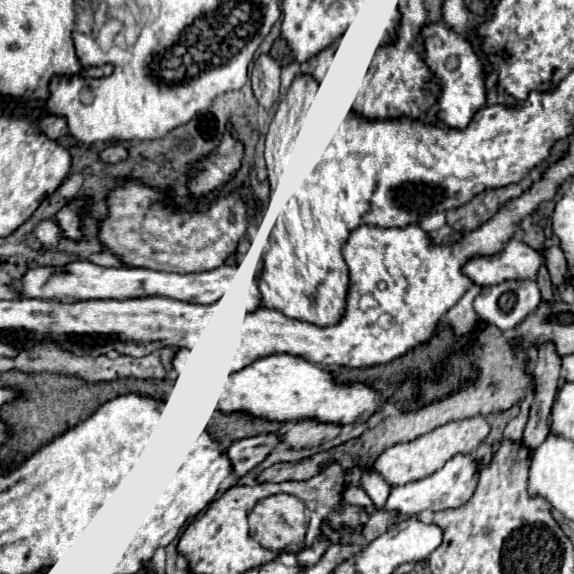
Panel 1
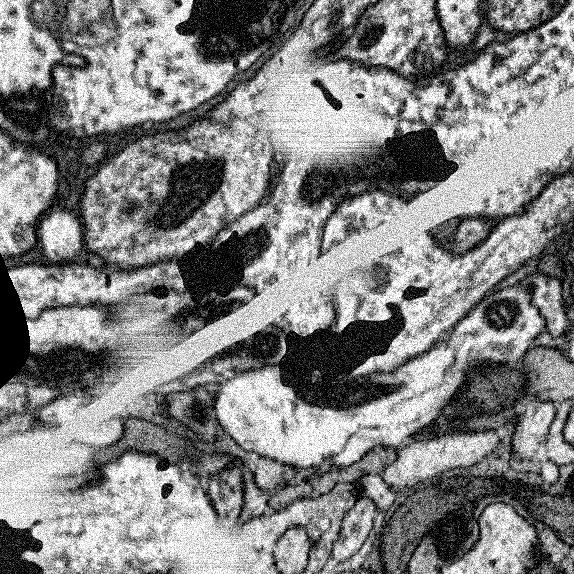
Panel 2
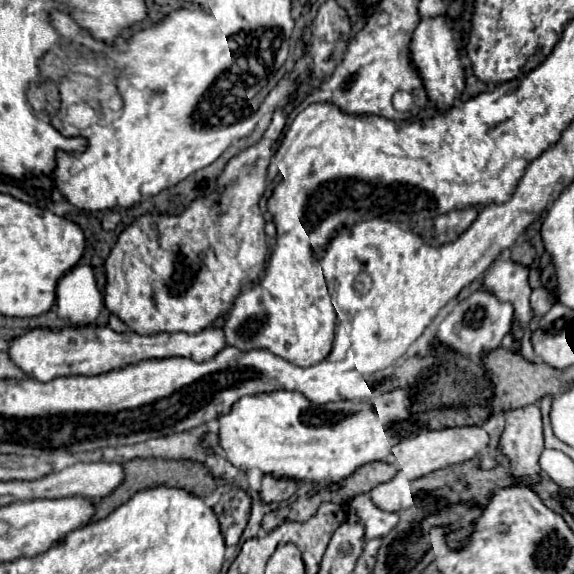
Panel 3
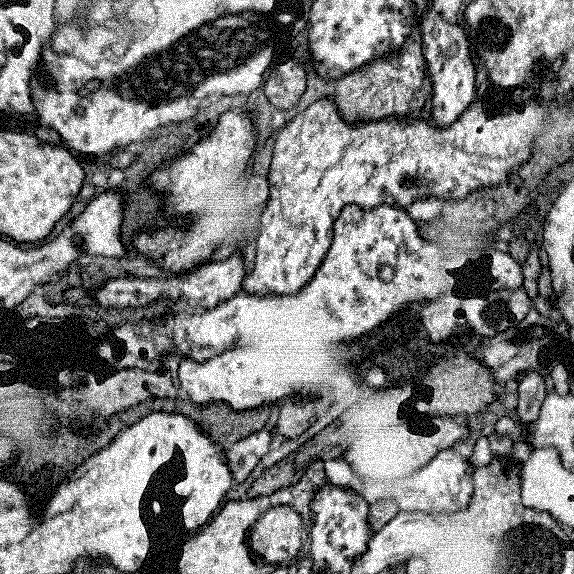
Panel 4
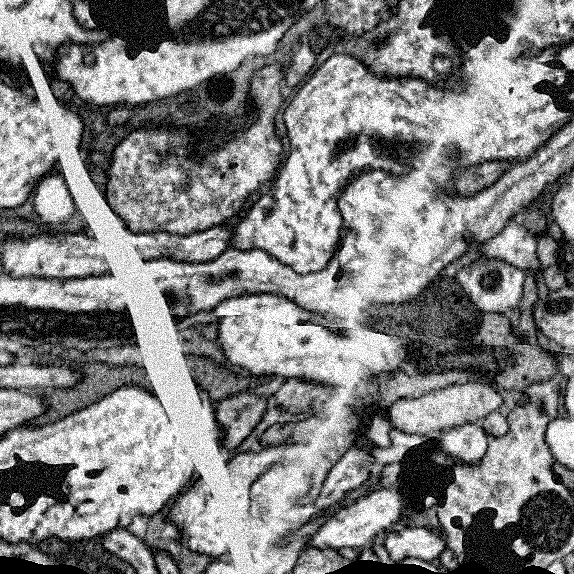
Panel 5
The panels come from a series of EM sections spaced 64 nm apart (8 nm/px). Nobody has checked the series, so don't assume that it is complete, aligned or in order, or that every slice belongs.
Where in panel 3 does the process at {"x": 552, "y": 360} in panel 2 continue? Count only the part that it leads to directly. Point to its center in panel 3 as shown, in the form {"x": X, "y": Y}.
{"x": 517, "y": 382}

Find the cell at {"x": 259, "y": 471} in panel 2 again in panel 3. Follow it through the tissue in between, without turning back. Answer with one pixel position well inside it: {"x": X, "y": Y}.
{"x": 272, "y": 490}

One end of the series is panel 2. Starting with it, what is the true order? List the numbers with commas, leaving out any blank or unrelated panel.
2, 3, 5, 1, 4

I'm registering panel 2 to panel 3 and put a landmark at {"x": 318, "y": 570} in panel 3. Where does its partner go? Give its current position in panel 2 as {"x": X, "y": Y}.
{"x": 326, "y": 550}

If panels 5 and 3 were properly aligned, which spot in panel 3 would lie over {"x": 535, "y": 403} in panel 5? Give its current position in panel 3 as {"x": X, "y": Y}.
{"x": 517, "y": 433}

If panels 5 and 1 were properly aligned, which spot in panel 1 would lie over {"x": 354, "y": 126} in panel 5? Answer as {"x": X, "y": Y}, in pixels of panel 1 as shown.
{"x": 343, "y": 171}

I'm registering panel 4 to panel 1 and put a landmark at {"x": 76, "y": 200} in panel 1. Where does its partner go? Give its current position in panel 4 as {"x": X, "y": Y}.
{"x": 98, "y": 208}

